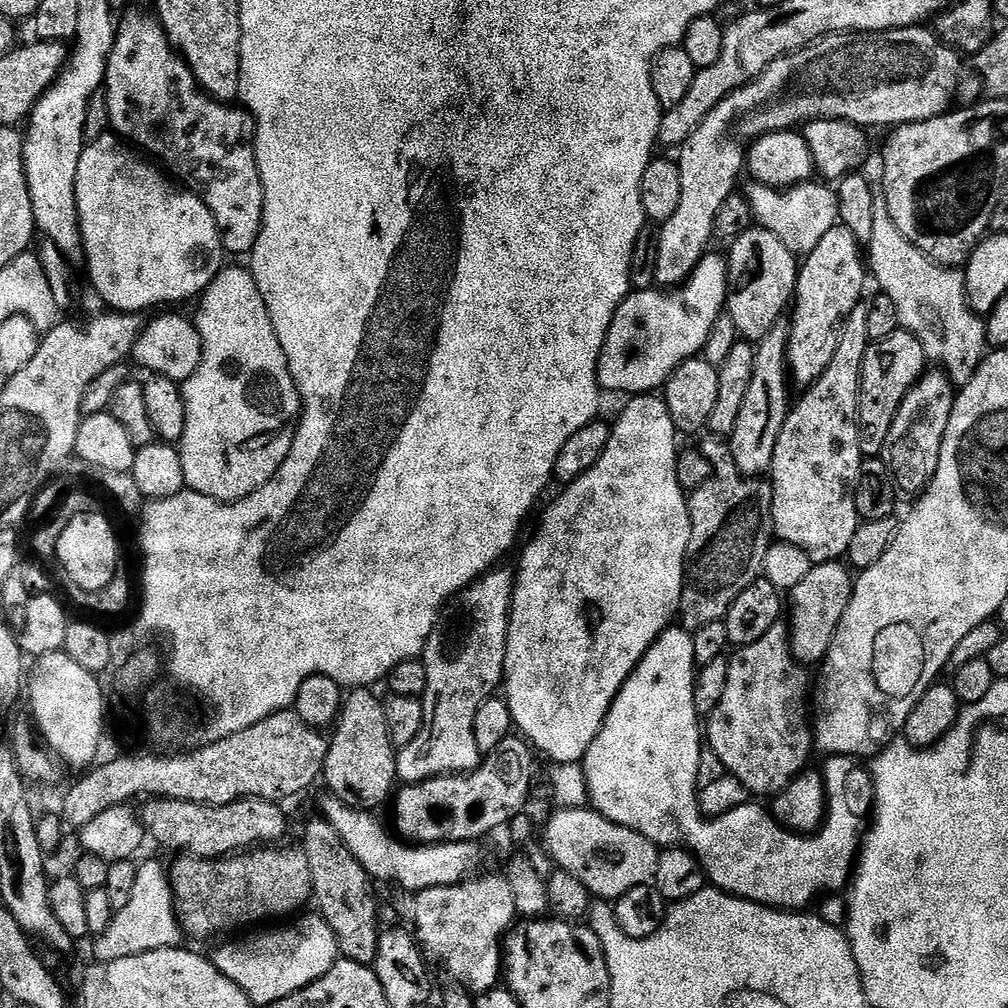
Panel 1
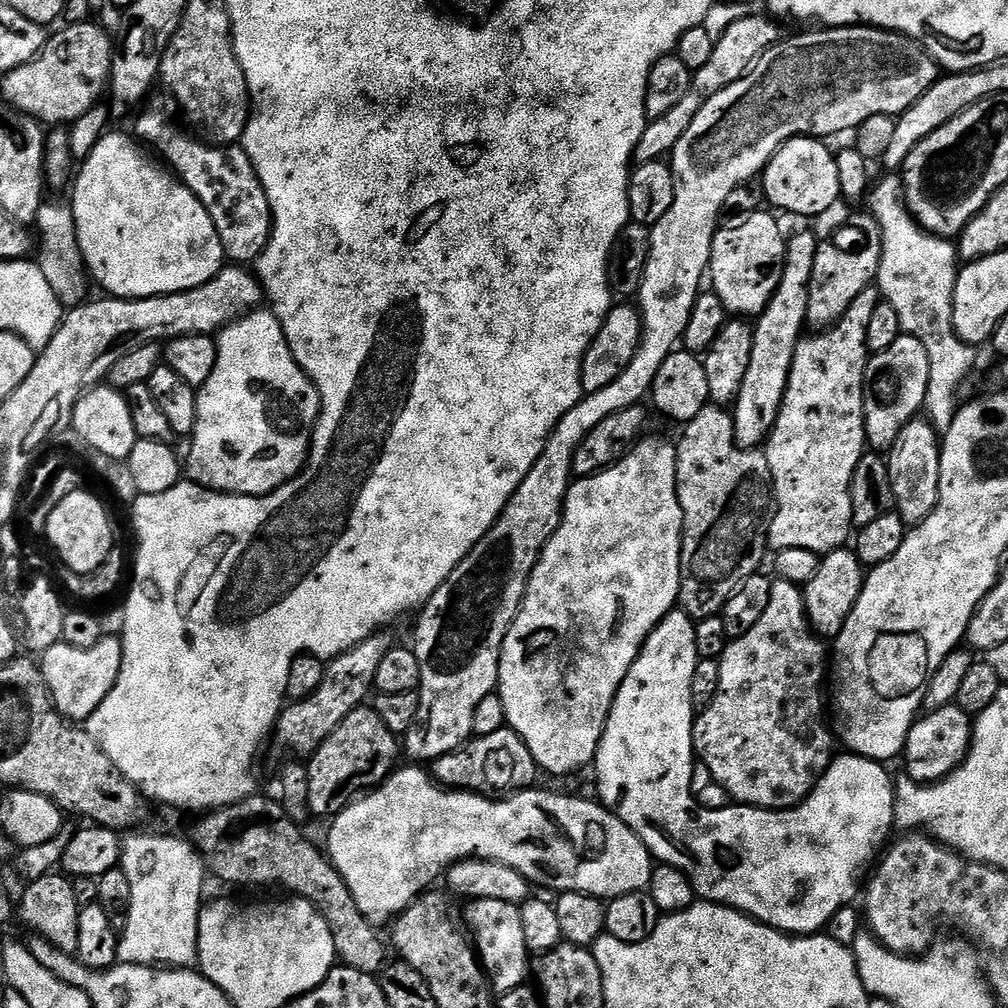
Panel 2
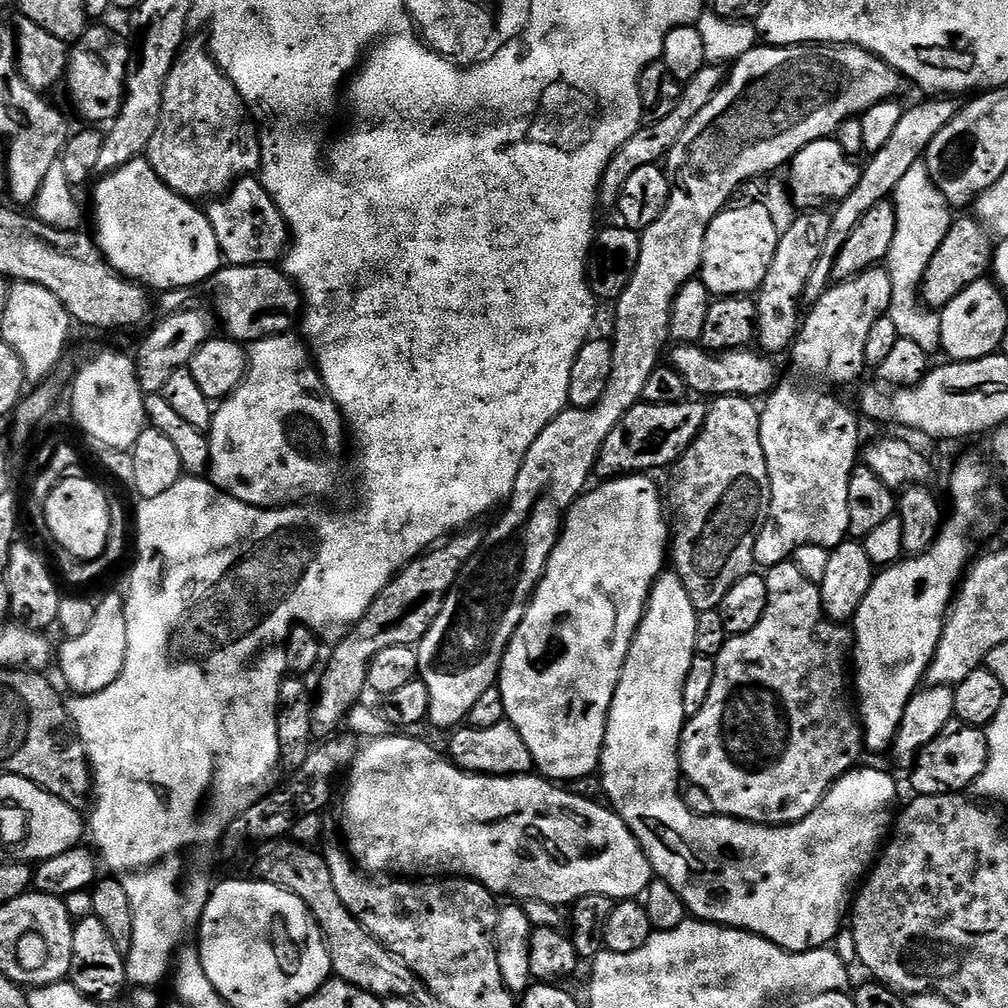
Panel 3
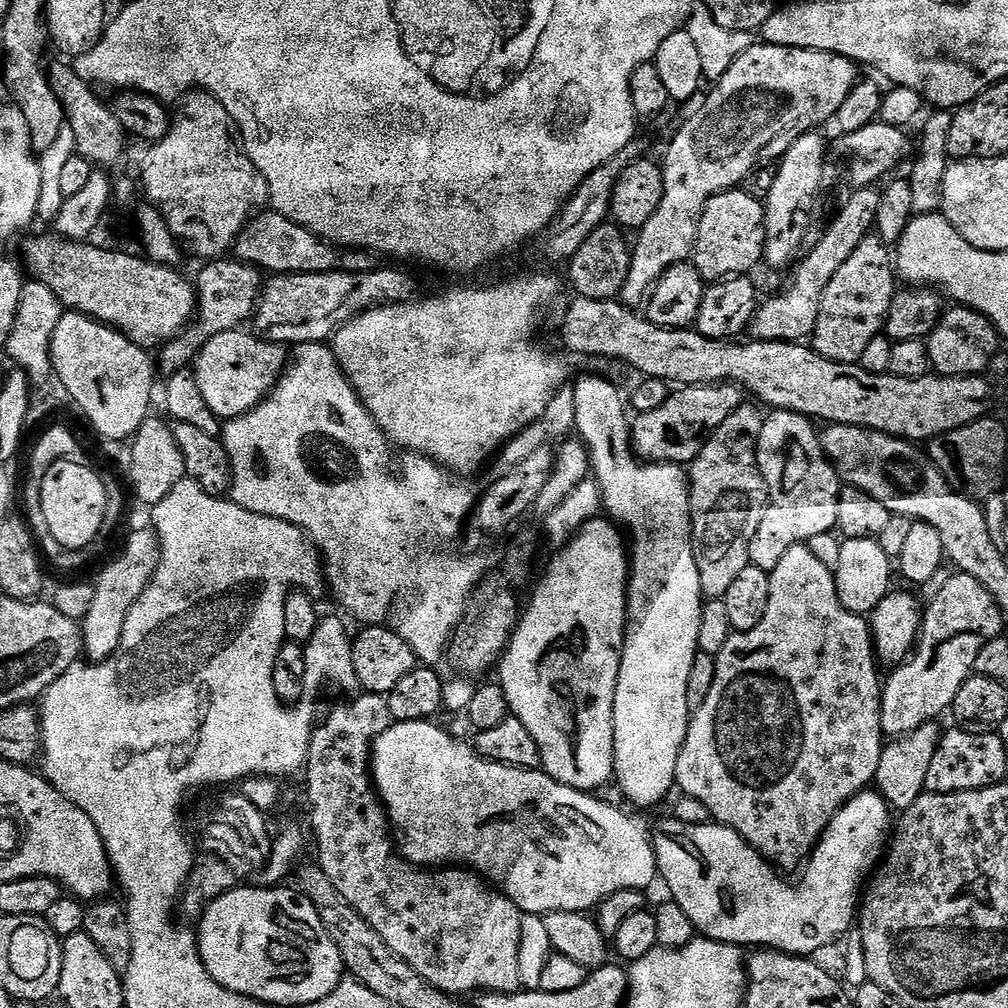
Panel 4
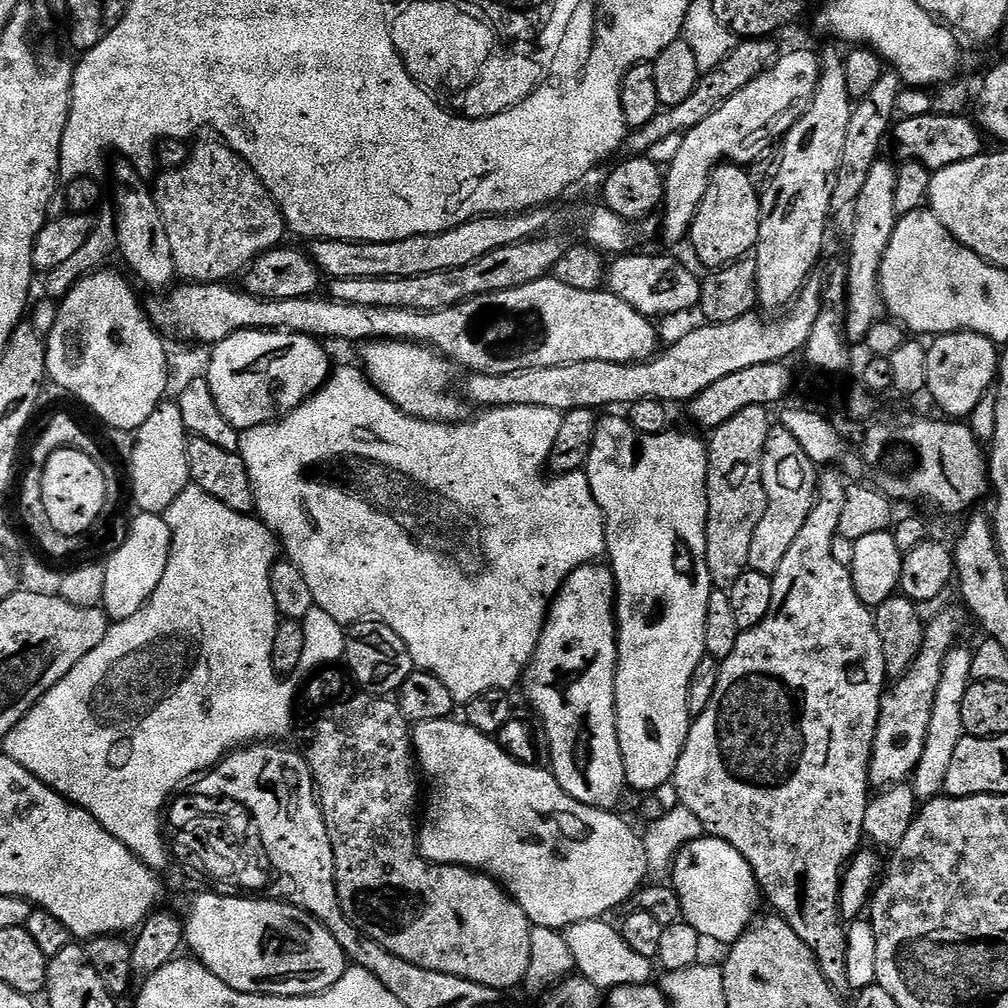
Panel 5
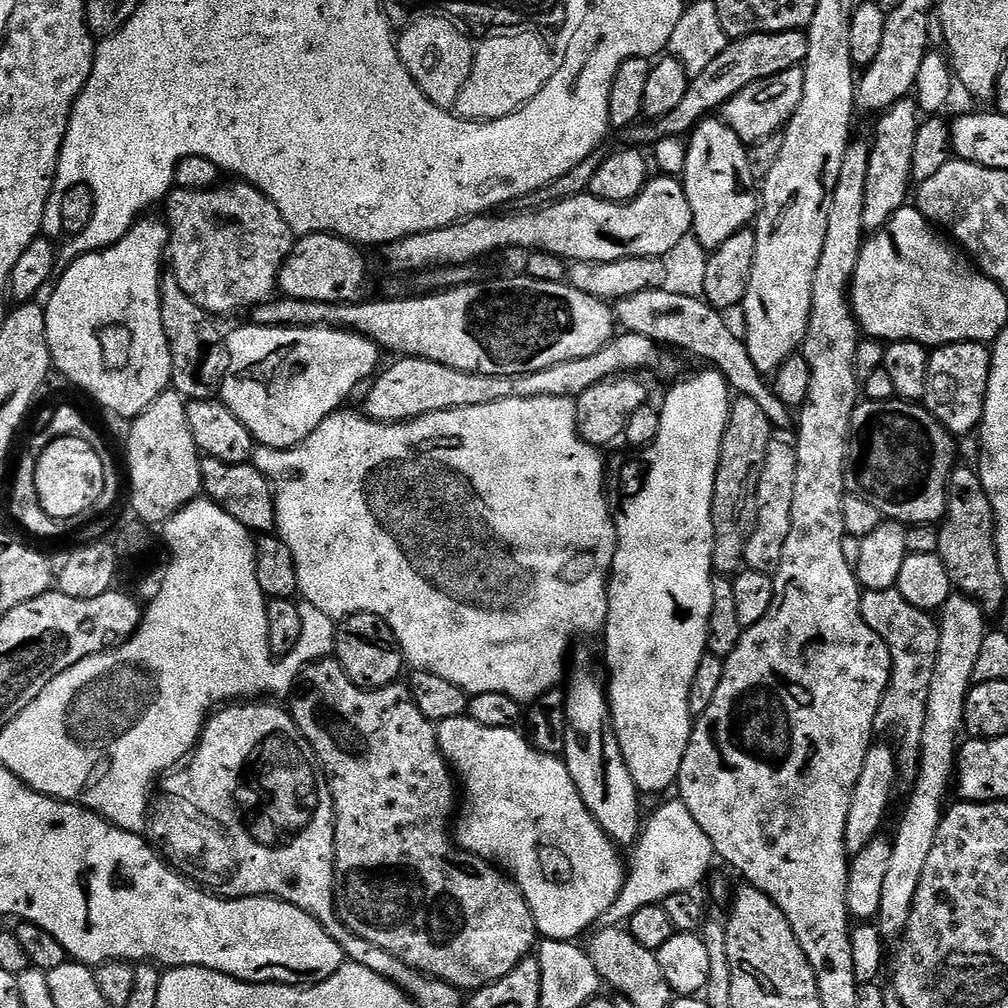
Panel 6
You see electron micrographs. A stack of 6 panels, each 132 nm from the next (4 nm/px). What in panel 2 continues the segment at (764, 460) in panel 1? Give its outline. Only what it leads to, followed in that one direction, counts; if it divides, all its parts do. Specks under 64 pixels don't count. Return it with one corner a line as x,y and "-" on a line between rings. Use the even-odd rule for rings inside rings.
812,232
789,235
784,250
784,269
774,298
762,315
754,320
754,351
750,354
750,366
746,378
742,378
742,390
731,409
736,445
740,448
759,449
778,422
784,391
790,378
796,347
806,332
808,307
810,306
810,274
814,274
814,257
821,241

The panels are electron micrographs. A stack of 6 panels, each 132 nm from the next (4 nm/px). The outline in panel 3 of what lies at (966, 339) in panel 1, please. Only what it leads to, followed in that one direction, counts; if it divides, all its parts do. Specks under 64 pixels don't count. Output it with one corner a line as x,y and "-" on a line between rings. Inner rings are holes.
924,160
914,162
910,166
910,171
904,175
898,186
892,191
892,205
896,211
896,225
894,226
894,242
890,242
886,267
890,274
890,306
886,315
892,319
894,326
898,326
898,334
901,340
909,340
929,354
939,353
940,346
940,314
937,309
928,307
920,298
920,283
926,274
926,266
930,266
930,258
934,258
934,253
938,251
938,246
942,246
942,238
950,230
954,219
954,209
949,204
947,198
938,190
934,178
930,178
930,170

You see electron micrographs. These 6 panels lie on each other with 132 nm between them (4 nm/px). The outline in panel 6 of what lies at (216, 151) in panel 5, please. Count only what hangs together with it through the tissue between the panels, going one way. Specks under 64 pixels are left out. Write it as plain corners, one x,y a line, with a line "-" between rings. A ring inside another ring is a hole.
232,183
236,184
206,190
173,187
163,205
163,215
168,225
166,256
170,264
172,260
170,274
178,278
178,286
182,286
186,294
190,294
194,303
216,318
228,316
231,312
240,312
243,308
251,310
257,304
273,299
278,292
276,276
292,253
294,243
292,227
284,221
278,206
274,206
274,202
266,198
266,194
259,192
252,184

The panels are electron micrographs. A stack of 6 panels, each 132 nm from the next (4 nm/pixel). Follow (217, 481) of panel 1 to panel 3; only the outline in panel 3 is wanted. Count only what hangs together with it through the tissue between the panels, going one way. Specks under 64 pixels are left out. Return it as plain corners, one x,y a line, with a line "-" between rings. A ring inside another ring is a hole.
285,334
282,336
267,336
261,340
251,341
246,352
248,371
244,374
244,380
212,414
212,426
208,432
211,482
214,487
221,488
228,496
238,498
244,504
253,504
255,508
279,508
289,504
298,504
307,501
309,498
320,498
316,496
326,495
340,480
340,451
344,448
344,436
346,440
344,417
340,414
340,407
332,401
332,396
326,390
320,373
316,371
316,365
310,355
307,343
301,342
299,339
296,341
294,337
295,335

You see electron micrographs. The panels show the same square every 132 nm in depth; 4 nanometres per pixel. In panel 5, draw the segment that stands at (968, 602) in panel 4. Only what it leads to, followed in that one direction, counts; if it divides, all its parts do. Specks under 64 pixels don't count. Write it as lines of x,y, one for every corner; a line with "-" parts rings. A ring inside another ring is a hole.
960,606
948,608
945,612
938,613
933,620
929,619
924,630
924,641
920,647
920,653
914,658
914,662
909,666
907,672
893,683
896,685
893,688
891,685
881,698
878,726
874,734
874,746
872,747
872,757
868,767
868,782
873,789
883,790
892,787
894,784
901,784
915,772
918,762
922,758
922,746
926,742
926,730
930,728
934,694
942,676
944,659
949,650
957,647
959,640
956,639
964,632
964,620
966,621
966,612

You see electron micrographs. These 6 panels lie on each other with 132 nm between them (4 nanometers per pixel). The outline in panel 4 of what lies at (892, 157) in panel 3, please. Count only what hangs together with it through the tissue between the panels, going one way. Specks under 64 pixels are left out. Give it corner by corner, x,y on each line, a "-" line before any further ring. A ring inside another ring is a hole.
879,187
858,188
853,196
840,208
840,213
832,220
832,225
820,236
820,241
812,248
812,253
795,265
796,273
785,292
772,296
757,307
756,316
750,325
750,336
754,340
770,342
804,342
811,337
818,326
818,316
822,310
822,298
826,294
826,286
830,286
830,278
838,274
839,268
858,250
858,246
876,226
876,215
882,195

